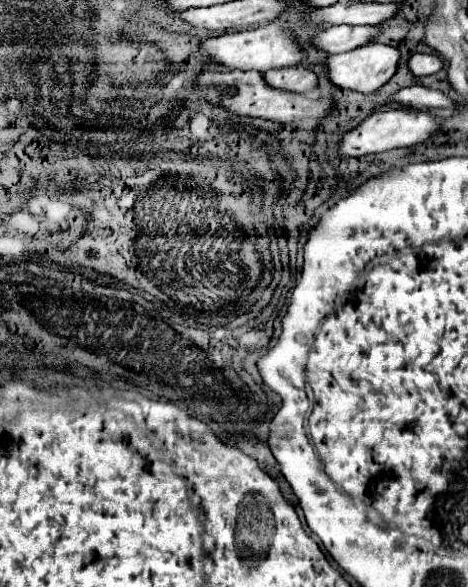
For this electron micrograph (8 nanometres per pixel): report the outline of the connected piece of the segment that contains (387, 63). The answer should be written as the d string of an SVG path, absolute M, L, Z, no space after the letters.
M369 42L367 46L355 48L351 52L329 56L323 62L323 72L329 78L329 82L333 86L337 86L337 88L355 90L355 92L361 92L361 94L373 94L373 92L377 92L395 74L399 58L401 58L401 54L399 54L397 48L387 46L387 44Z

